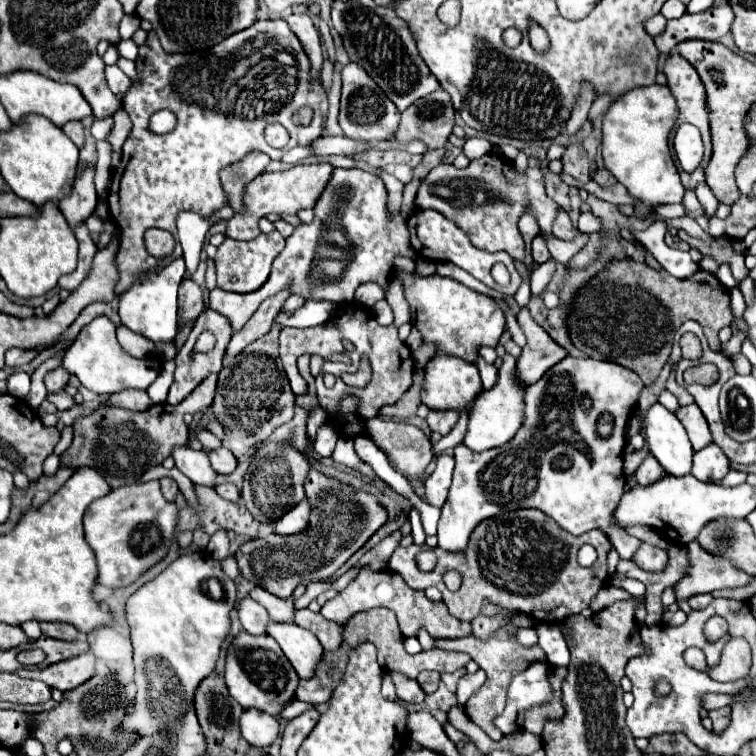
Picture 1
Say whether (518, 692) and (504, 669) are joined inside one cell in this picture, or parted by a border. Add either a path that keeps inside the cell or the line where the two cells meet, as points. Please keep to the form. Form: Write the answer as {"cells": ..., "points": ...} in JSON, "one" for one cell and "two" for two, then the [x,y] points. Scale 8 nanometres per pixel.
{"cells":"two","points":[[505,736],[494,724],[494,720],[502,714],[506,707],[507,691],[510,682],[516,674],[523,672],[530,664],[541,661]]}

